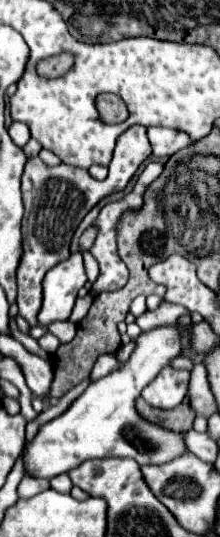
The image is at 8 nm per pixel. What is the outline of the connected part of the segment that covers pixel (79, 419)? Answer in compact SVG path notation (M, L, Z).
M178 323L140 333L134 339L136 347L132 355L124 365L90 383L90 387L70 405L66 413L38 429L34 441L26 447L26 473L32 473L32 477L52 479L60 473L68 473L88 459L98 457L130 457L140 465L160 465L172 457L180 457L180 453L188 453L184 433L160 429L160 425L152 425L136 413L136 399L140 397L142 389L164 367L182 355L184 335L186 331Z

